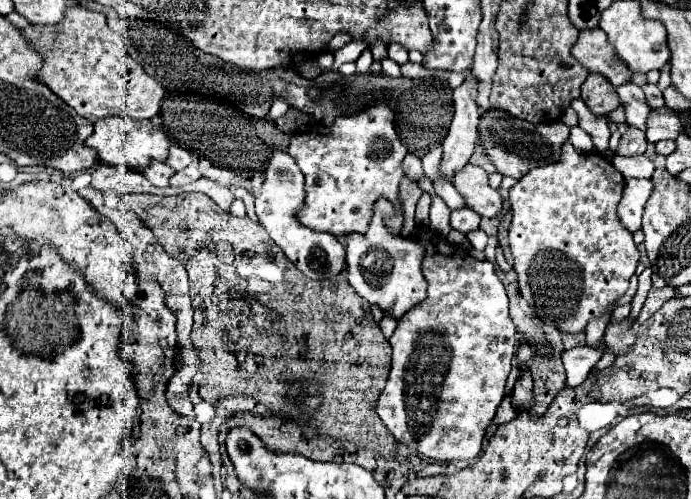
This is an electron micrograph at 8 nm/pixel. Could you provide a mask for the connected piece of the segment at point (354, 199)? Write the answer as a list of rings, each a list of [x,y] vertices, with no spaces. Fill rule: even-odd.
[[[385,103],[367,107],[365,113],[349,119],[335,119],[331,127],[313,127],[297,133],[291,137],[287,151],[297,159],[307,185],[305,207],[299,211],[301,223],[333,235],[361,233],[371,219],[373,201],[383,195],[397,207],[397,215],[389,221],[389,227],[397,233],[401,231],[403,209],[397,205],[397,191],[403,177],[401,161],[407,149],[393,129],[393,111]]]

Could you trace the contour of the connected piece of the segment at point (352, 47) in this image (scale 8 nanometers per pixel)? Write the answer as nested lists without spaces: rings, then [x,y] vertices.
[[[351,41],[345,47],[341,47],[339,51],[335,51],[335,61],[331,65],[331,71],[337,71],[343,63],[353,63],[357,61],[357,57],[363,53],[365,45],[361,41]]]

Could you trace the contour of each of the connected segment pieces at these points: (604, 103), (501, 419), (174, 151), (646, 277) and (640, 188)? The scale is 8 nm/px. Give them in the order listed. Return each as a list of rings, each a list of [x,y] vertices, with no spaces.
[[[587,75],[581,85],[581,99],[595,115],[609,115],[619,105],[615,87],[603,75]]]
[[[507,393],[505,395],[505,399],[503,399],[503,403],[497,407],[497,415],[495,415],[495,423],[499,423],[499,425],[503,425],[503,423],[509,423],[509,421],[513,421],[513,419],[517,419],[517,409],[513,407],[513,395],[511,393]]]
[[[175,143],[169,145],[169,155],[167,155],[167,161],[165,161],[169,167],[173,167],[175,171],[181,171],[181,169],[185,169],[191,161],[193,161],[193,157],[191,157],[191,153],[189,153],[187,149],[183,149],[183,147],[175,145]]]
[[[648,267],[638,276],[638,289],[631,302],[632,308],[629,314],[629,322],[636,321],[643,304],[647,298],[648,292],[652,288],[653,269]]]
[[[627,179],[619,203],[619,219],[633,233],[641,225],[641,211],[653,191],[651,179]]]

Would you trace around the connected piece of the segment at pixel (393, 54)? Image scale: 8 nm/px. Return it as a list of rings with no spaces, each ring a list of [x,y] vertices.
[[[398,43],[389,44],[387,54],[400,66],[409,60],[408,52],[402,45],[399,45]]]

